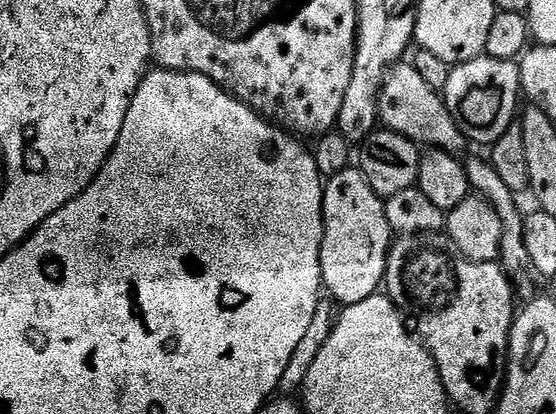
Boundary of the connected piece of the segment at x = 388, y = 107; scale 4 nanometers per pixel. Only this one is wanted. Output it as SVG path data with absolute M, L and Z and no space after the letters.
M408 62L397 64L384 80L380 91L380 124L387 131L402 134L432 150L460 154L466 147L462 130L444 105L443 95L430 90L428 83L418 75L418 70Z

